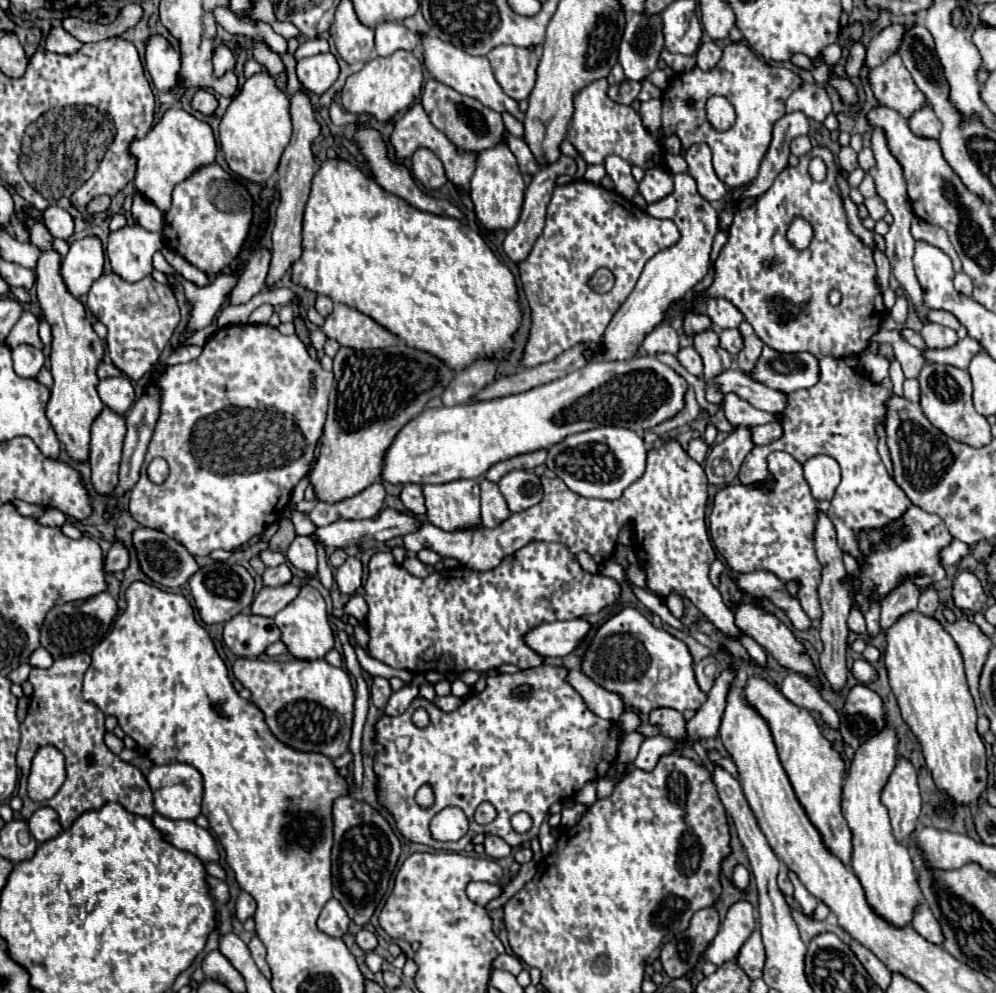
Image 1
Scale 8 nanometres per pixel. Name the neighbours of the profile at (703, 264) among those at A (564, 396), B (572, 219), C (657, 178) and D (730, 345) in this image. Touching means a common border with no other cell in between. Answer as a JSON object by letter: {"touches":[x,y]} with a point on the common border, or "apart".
{"A":{"touches":[614,360]},"B":{"touches":[645,264]},"C":{"touches":[666,195]},"D":"apart"}

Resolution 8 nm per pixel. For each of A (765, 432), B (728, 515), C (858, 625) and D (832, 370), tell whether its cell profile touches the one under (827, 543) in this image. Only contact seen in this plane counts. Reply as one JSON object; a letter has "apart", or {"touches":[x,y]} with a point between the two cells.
{"A":"apart","B":{"touches":[814,539]},"C":{"touches":[847,618]},"D":{"touches":[835,533]}}

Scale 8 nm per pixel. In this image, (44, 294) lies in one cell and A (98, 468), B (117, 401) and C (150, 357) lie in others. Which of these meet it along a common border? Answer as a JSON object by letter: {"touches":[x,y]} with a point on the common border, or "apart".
{"A":{"touches":[90,433]},"B":{"touches":[98,394]},"C":{"touches":[105,348]}}

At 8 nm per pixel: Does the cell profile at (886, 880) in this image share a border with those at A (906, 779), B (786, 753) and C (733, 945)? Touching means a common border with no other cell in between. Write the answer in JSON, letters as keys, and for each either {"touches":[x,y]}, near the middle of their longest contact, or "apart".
{"A":{"touches":[886,807]},"B":{"touches":[846,819]},"C":"apart"}

